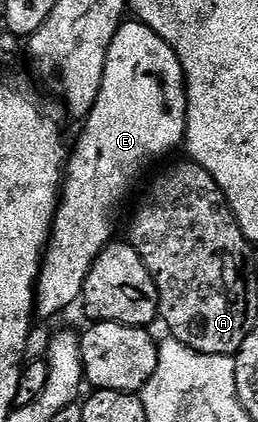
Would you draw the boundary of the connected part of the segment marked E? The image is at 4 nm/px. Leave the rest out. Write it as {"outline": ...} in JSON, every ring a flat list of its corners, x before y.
{"outline":[[140,22,129,23,122,23,111,42,103,82,99,86,99,98,89,115,84,117,85,129,67,156,57,212,53,215,53,227,49,229,45,255,41,258,41,272,37,275,35,312,40,319,42,316,49,320,80,301,85,279,95,258,114,239,113,212,120,210,125,195,144,174,145,167,152,160,167,155,172,148,180,149,185,138,189,98,183,66,175,50,171,50,171,46,162,42,148,26]]}

